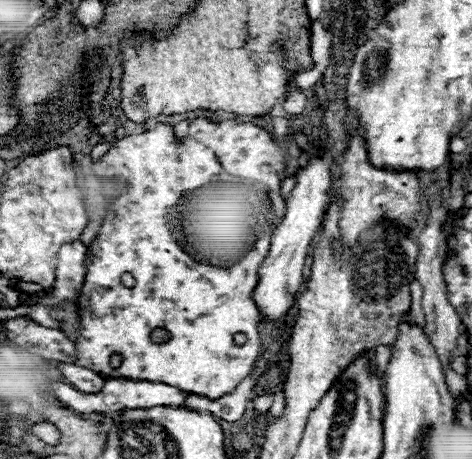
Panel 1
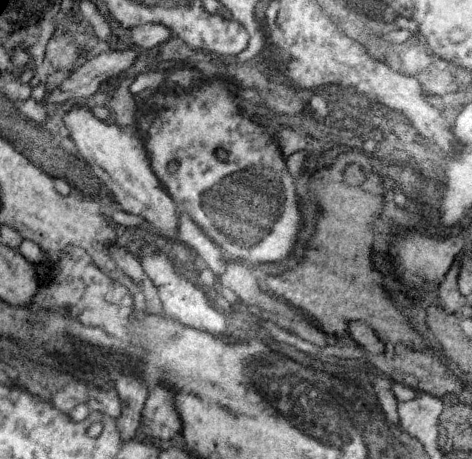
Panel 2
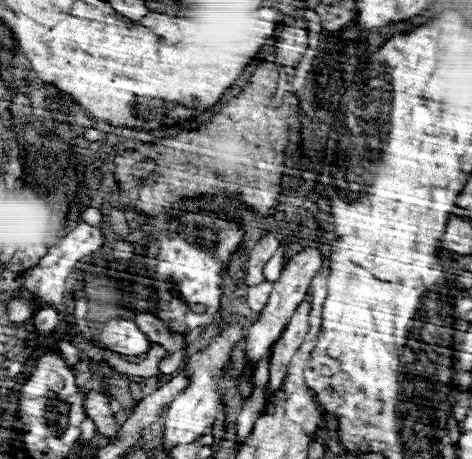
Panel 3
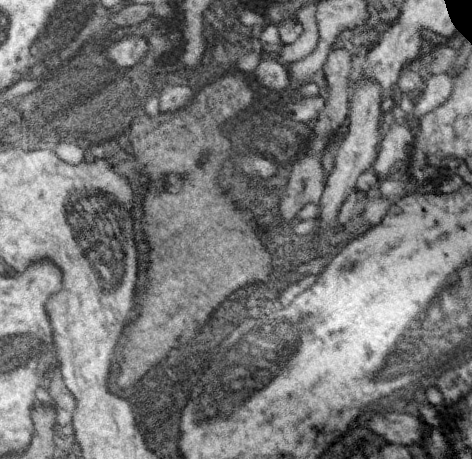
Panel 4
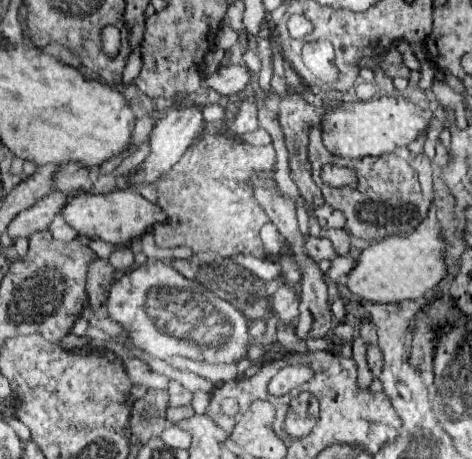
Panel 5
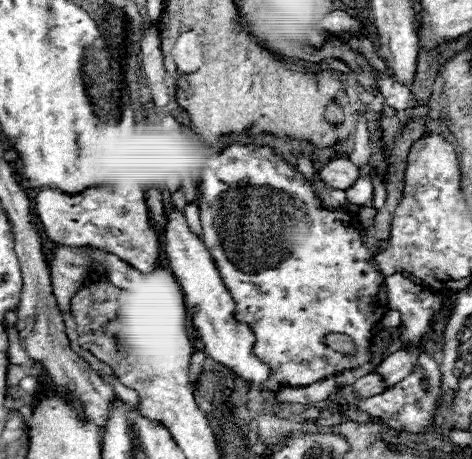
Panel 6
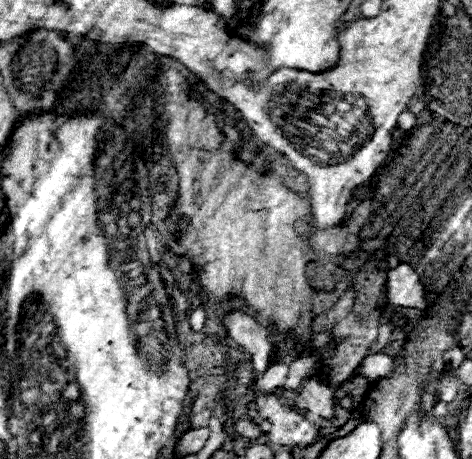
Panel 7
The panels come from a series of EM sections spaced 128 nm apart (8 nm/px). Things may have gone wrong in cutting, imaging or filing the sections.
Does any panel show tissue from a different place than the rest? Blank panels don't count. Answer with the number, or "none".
5

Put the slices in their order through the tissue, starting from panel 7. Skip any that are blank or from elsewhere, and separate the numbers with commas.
7, 4, 3, 2, 6, 1

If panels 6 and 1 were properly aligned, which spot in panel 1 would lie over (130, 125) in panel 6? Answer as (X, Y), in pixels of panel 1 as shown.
(341, 125)

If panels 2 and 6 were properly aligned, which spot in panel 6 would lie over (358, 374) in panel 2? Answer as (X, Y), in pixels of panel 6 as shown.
(150, 60)

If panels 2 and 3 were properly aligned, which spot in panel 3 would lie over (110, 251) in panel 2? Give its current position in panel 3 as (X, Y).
(303, 337)

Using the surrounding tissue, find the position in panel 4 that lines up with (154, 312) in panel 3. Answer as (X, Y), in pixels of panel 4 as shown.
(262, 117)

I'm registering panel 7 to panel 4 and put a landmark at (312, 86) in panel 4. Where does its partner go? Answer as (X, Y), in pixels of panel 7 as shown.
(315, 371)

